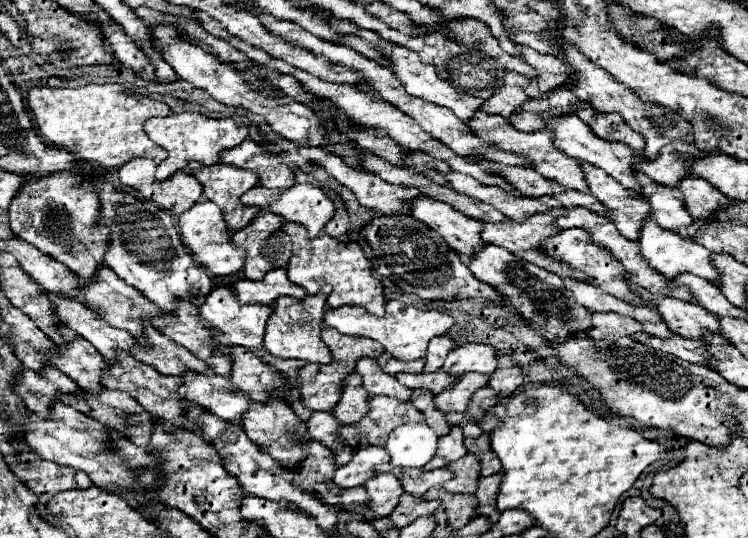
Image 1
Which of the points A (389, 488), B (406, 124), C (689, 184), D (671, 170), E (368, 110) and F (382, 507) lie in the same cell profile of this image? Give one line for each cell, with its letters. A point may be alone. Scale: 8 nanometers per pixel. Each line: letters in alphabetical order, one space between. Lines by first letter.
A F
B E
C
D

